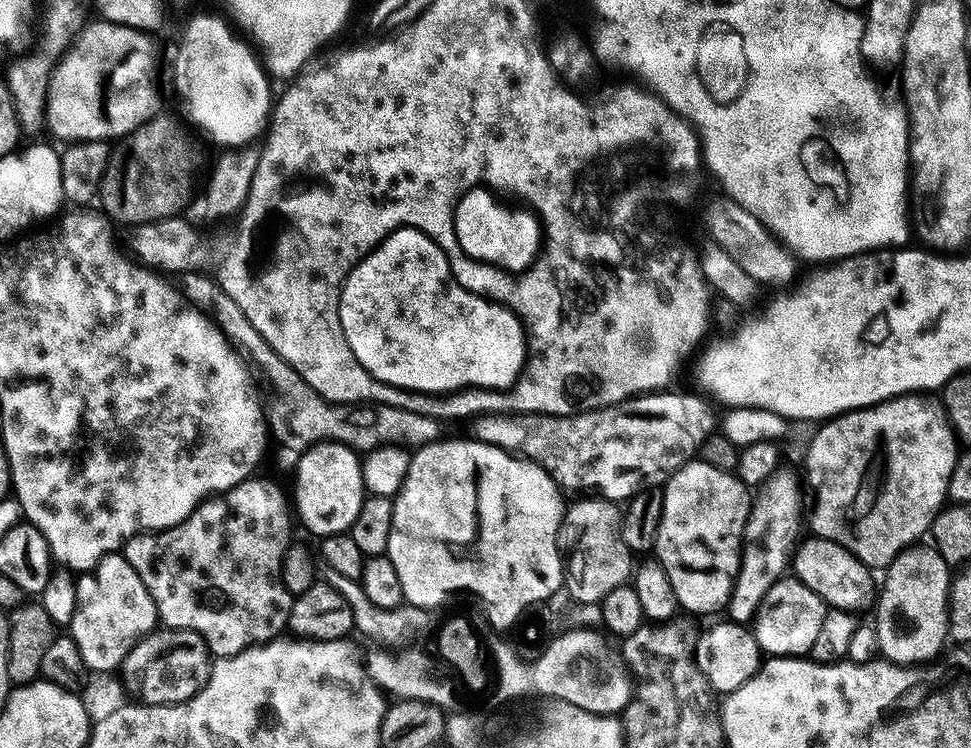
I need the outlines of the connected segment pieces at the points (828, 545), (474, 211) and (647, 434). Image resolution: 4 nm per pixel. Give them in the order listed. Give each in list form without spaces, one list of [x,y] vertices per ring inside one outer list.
[[[809,535],[797,543],[790,556],[790,572],[795,579],[814,590],[814,594],[818,594],[825,605],[832,608],[856,610],[871,590],[872,593],[874,590],[870,569],[855,556],[851,556],[841,544],[830,542],[821,536]]]
[[[477,186],[460,197],[455,208],[455,238],[471,259],[518,274],[531,267],[539,255],[544,238],[542,224],[531,209],[510,208],[495,196],[491,189]]]
[[[626,400],[611,408],[601,408],[595,412],[579,411],[571,416],[479,416],[471,421],[470,436],[513,454],[524,448],[523,455],[541,464],[565,493],[595,494],[601,500],[627,502],[643,488],[652,490],[663,485],[685,462],[693,459],[688,452],[684,452],[684,448],[680,448],[680,444],[676,444],[676,440],[680,440],[680,428],[672,428],[668,420],[676,420],[676,408],[660,408],[660,412],[652,412],[652,408],[648,408],[648,412],[640,412],[640,408],[632,408],[630,401]]]

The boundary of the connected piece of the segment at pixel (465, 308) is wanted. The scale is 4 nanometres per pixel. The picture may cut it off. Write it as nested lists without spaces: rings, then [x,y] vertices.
[[[412,227],[399,228],[392,232],[370,255],[356,264],[354,270],[347,276],[347,280],[340,291],[339,324],[342,326],[342,332],[346,337],[346,342],[350,345],[350,350],[358,358],[359,364],[375,380],[415,394],[442,396],[461,390],[504,392],[519,380],[527,361],[528,338],[526,330],[514,311],[503,304],[485,298],[485,296],[466,291],[452,275],[448,256],[442,250],[440,244],[436,240],[430,239],[426,233]]]

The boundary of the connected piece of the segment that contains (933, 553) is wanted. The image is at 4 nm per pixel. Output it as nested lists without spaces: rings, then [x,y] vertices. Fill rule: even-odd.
[[[917,542],[909,547],[904,548],[899,552],[897,556],[888,563],[886,571],[883,573],[884,585],[879,585],[878,594],[880,590],[880,597],[876,600],[876,617],[874,617],[874,623],[876,626],[876,647],[879,655],[883,659],[888,660],[892,665],[908,666],[908,664],[924,664],[927,660],[932,660],[940,651],[944,648],[944,643],[949,643],[950,633],[948,630],[948,609],[950,607],[950,566],[942,558],[942,554],[936,547],[924,545],[924,542]]]

